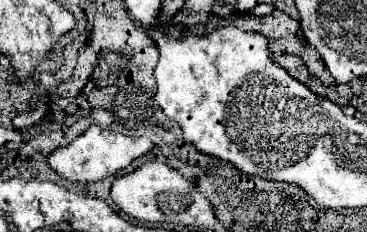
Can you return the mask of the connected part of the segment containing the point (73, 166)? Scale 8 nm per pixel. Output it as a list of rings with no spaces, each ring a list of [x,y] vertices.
[[[91,124],[81,136],[77,136],[69,146],[57,148],[47,156],[47,164],[65,180],[69,182],[79,182],[79,184],[89,184],[103,180],[117,170],[125,168],[131,164],[135,158],[147,154],[153,150],[153,144],[145,136],[125,136],[119,132],[109,132],[97,124]]]

